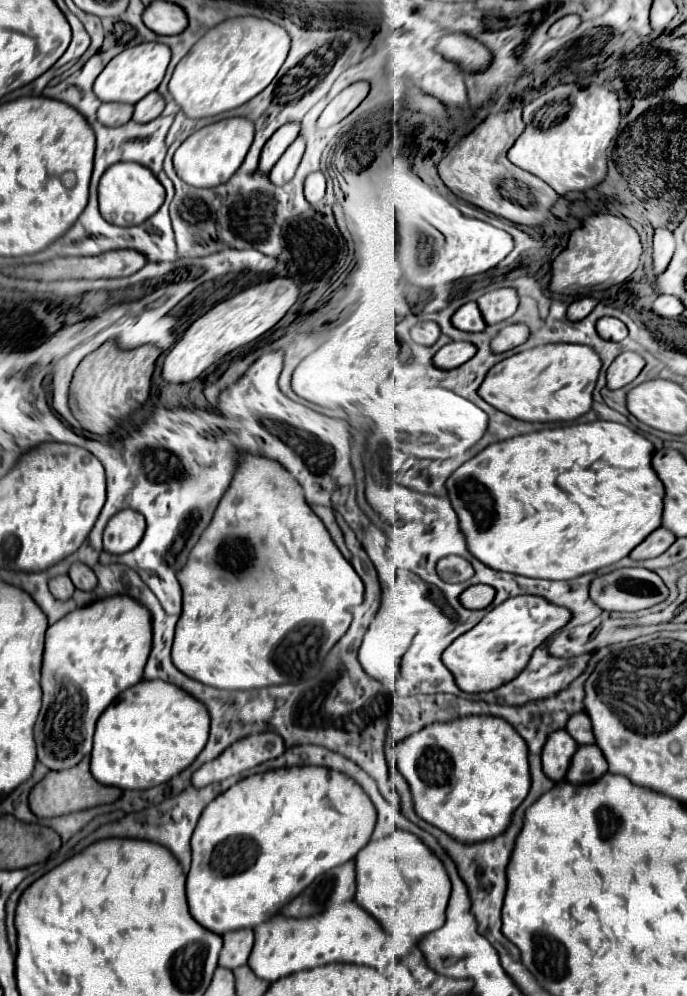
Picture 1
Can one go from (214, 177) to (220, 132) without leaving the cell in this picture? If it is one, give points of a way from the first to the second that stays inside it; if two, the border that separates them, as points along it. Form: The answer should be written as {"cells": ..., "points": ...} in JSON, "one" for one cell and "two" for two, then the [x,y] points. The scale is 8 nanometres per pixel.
{"cells":"one","points":[[216,155]]}

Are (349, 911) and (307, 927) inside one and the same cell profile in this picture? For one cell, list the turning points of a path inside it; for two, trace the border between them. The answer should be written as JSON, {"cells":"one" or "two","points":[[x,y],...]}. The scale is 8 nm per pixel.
{"cells":"one","points":[[332,916]]}

